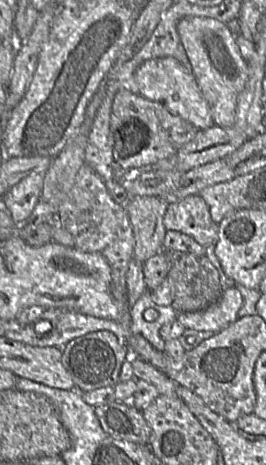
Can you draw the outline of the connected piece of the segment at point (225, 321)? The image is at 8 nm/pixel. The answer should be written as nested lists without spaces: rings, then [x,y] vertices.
[[[231,287],[223,291],[217,302],[199,312],[178,313],[176,320],[185,328],[219,333],[233,324],[242,306],[240,292]]]

